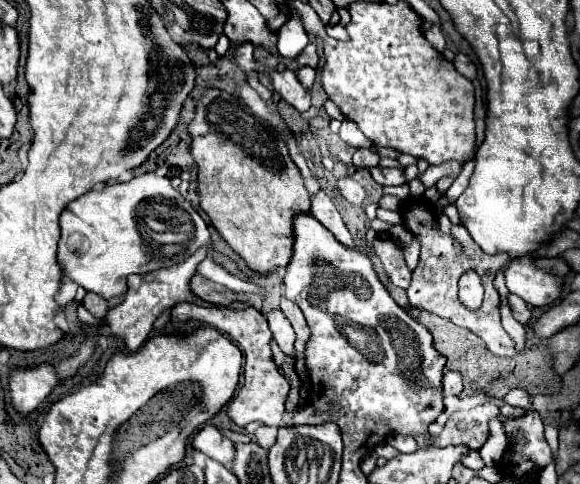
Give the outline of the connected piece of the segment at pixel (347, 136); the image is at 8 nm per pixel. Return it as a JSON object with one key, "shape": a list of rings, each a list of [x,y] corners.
{"shape":[[[347,118],[341,122],[339,136],[341,136],[343,142],[347,142],[347,144],[351,144],[351,146],[357,146],[357,148],[371,148],[371,146],[373,146],[373,142],[359,132],[359,128],[355,126],[355,122],[351,122],[351,120],[347,120]]]}

